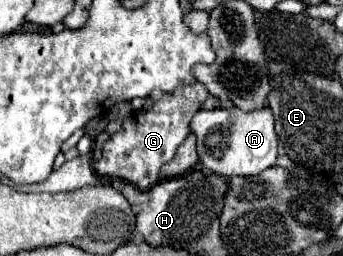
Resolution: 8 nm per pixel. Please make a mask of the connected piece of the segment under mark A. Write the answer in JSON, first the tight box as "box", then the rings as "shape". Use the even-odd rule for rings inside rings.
{"box":[191,108,277,176],"shape":[[[239,108],[227,110],[199,110],[193,116],[191,130],[197,136],[197,152],[207,170],[219,176],[251,176],[261,174],[277,160],[277,134],[273,128],[271,108],[243,112]]]}

